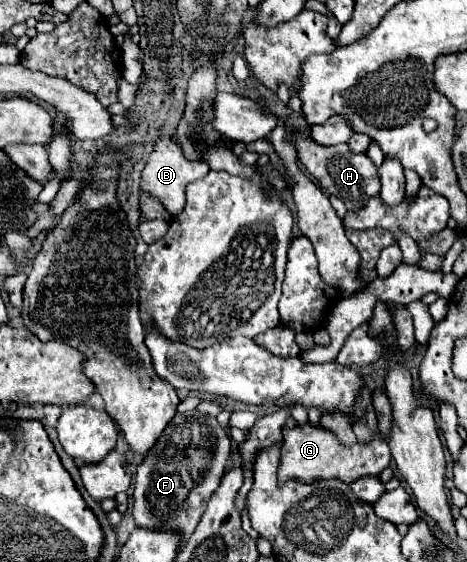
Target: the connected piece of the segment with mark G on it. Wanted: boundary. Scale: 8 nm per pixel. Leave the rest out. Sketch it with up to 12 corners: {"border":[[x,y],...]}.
{"border":[[283,429],[279,485],[351,483],[389,467],[387,443],[343,447],[331,431]]}

